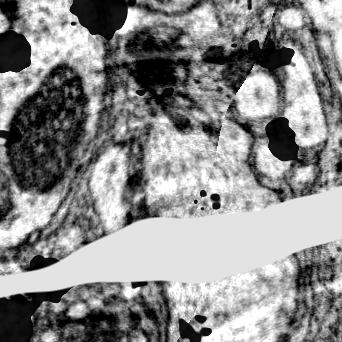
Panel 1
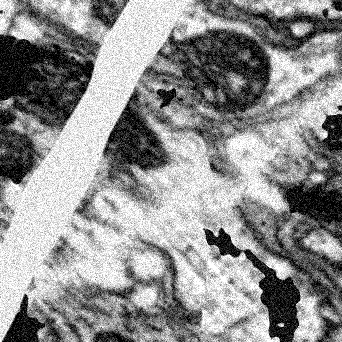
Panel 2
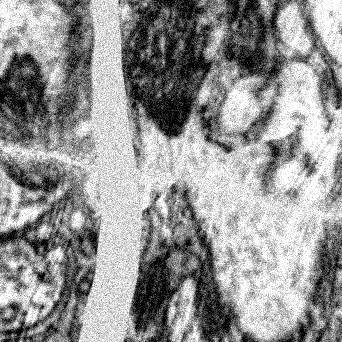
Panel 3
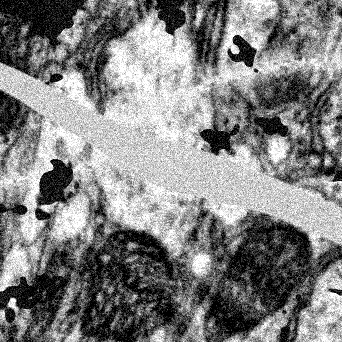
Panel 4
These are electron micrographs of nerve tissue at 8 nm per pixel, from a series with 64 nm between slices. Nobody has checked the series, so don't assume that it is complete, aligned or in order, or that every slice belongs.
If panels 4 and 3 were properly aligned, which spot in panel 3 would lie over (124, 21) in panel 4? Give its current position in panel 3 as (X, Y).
(318, 285)

